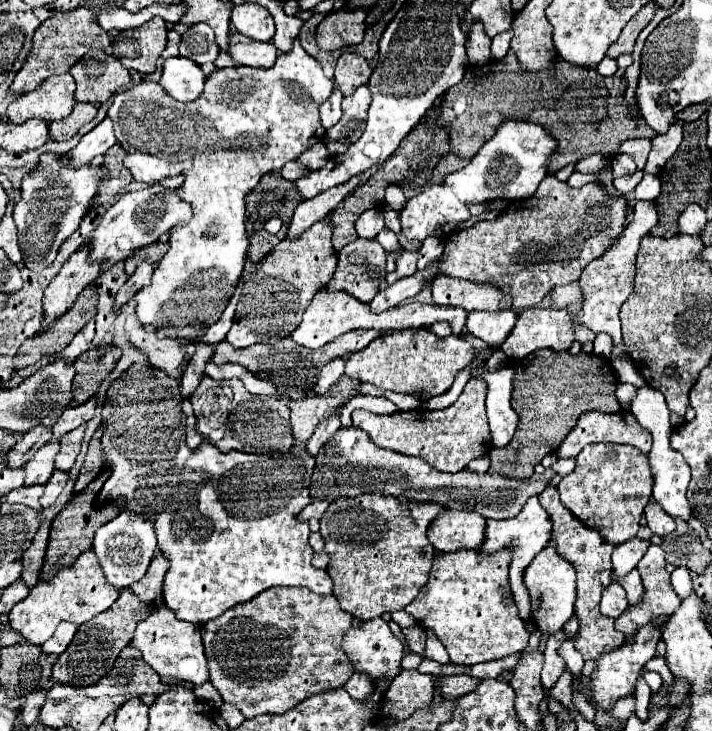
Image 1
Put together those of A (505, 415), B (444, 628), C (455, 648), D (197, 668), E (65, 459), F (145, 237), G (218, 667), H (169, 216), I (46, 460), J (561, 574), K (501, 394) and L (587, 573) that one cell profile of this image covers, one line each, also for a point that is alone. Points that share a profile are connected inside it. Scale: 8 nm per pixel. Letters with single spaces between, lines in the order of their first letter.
A K
B C
D
E
F H
G
I
J
L

